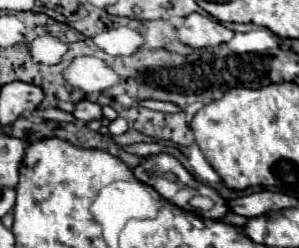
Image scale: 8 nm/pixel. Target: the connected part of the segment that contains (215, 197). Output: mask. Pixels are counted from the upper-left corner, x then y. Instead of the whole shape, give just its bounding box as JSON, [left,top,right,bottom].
[133,154,229,220]

